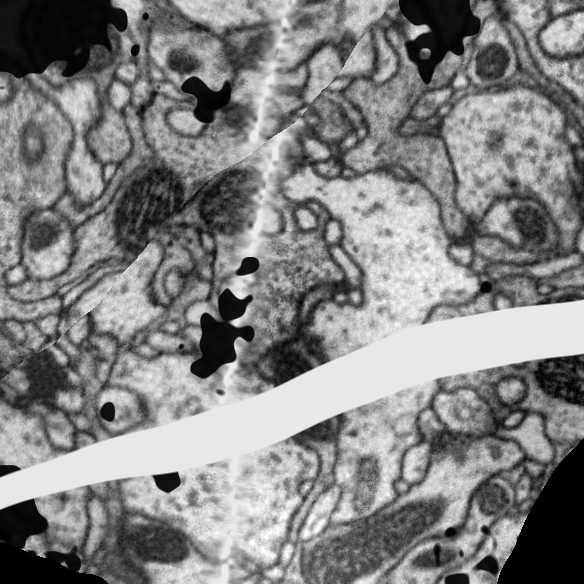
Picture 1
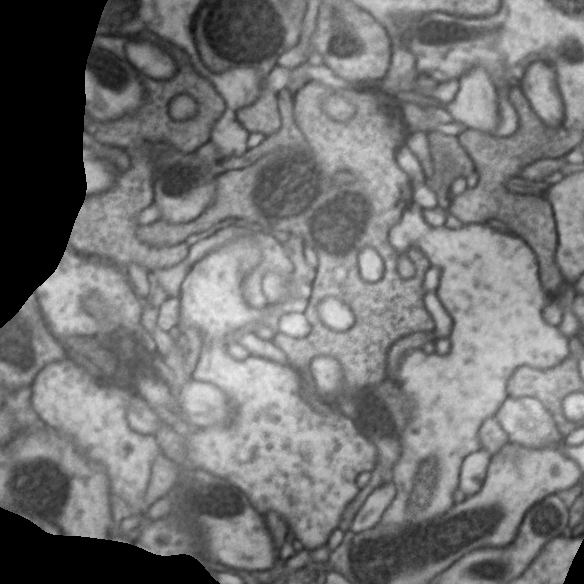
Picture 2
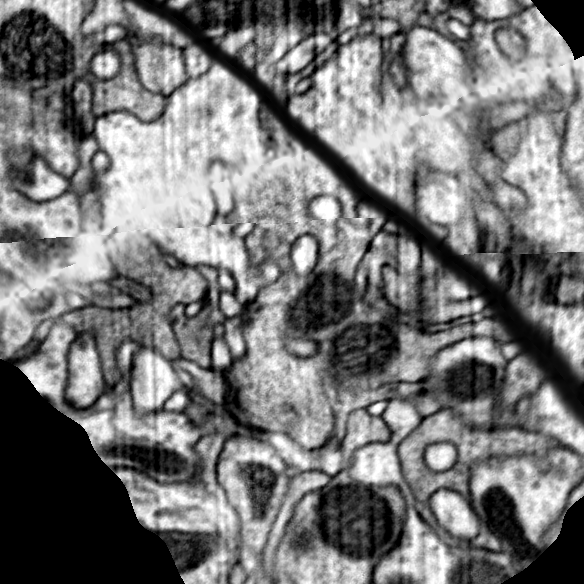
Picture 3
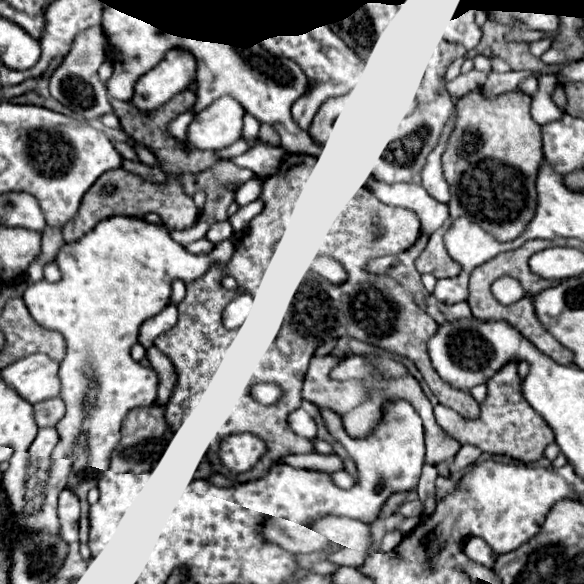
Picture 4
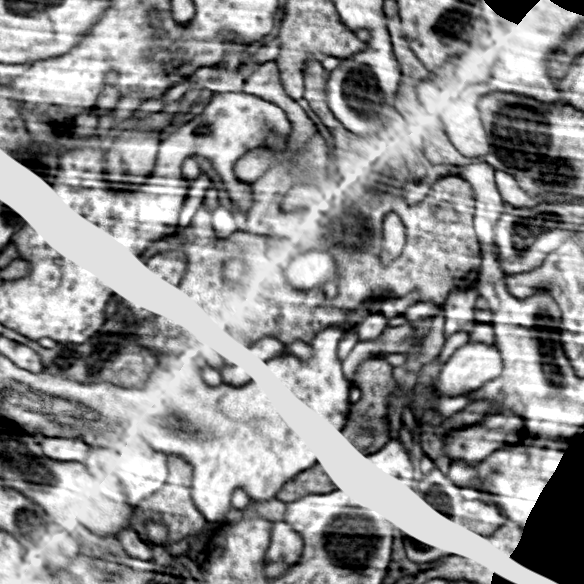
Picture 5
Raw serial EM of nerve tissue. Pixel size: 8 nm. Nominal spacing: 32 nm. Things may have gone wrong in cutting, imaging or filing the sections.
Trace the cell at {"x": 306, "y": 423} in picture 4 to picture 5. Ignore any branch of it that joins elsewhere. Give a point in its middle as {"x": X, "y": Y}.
{"x": 221, "y": 222}

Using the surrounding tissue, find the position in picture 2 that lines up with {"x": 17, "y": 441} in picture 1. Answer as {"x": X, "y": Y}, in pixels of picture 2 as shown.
{"x": 94, "y": 418}

